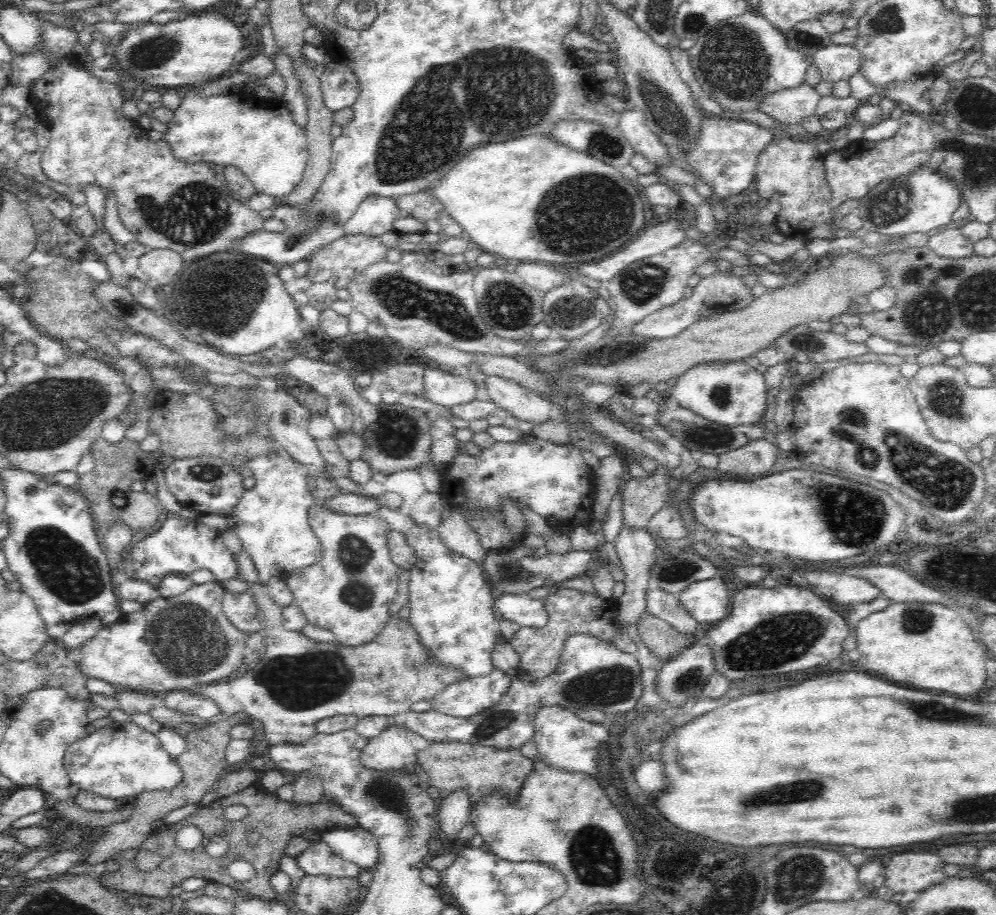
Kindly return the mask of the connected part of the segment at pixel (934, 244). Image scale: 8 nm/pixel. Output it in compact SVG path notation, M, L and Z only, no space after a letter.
M950 227L931 232L925 245L936 256L945 259L966 258L973 254L972 242L968 242L959 229Z

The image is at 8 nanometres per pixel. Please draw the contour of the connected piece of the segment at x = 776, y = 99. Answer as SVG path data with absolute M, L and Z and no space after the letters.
M804 82L796 87L770 91L757 108L781 124L798 123L804 116L814 114L819 99L815 87Z

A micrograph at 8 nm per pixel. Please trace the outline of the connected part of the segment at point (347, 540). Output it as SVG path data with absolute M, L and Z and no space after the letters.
M322 501L312 503L307 510L310 529L321 546L320 560L310 566L292 569L283 575L291 590L293 602L304 613L307 624L332 631L338 643L355 647L372 642L388 622L390 603L394 598L401 568L394 563L388 547L390 526L378 515L349 515L334 511Z

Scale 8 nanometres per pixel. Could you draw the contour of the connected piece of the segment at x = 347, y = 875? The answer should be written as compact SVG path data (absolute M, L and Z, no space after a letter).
M322 840L314 841L313 845L296 856L296 859L307 875L322 875L346 881L357 880L360 875L358 866L342 860L340 855L334 854Z

